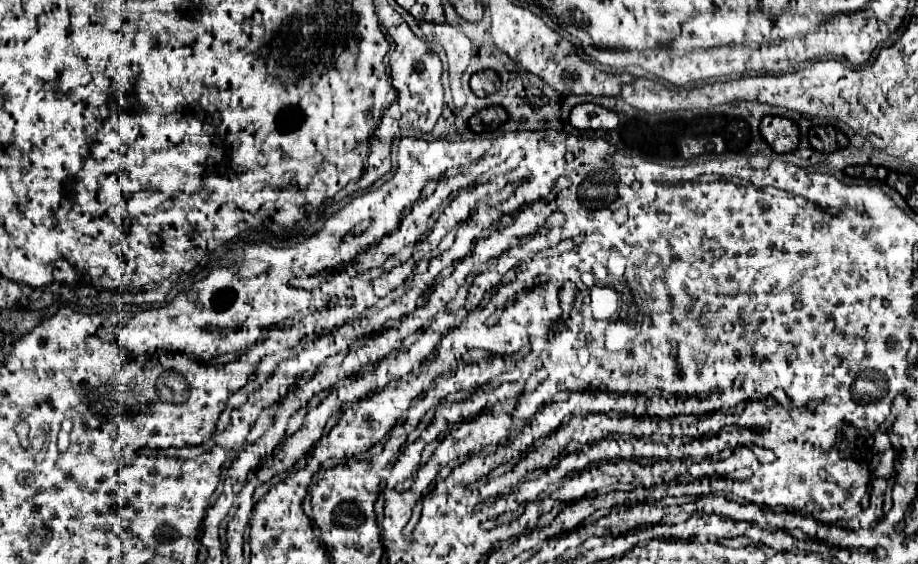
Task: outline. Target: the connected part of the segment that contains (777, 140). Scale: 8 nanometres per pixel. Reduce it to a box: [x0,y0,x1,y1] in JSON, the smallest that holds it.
[761,116,799,154]

